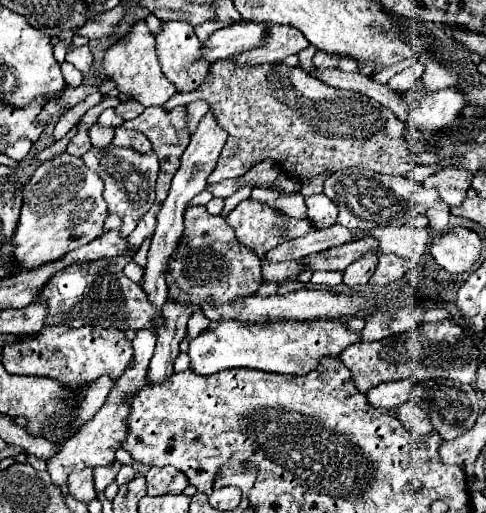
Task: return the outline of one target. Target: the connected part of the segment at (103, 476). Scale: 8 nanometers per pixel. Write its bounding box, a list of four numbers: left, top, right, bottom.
[94,462,120,492]

